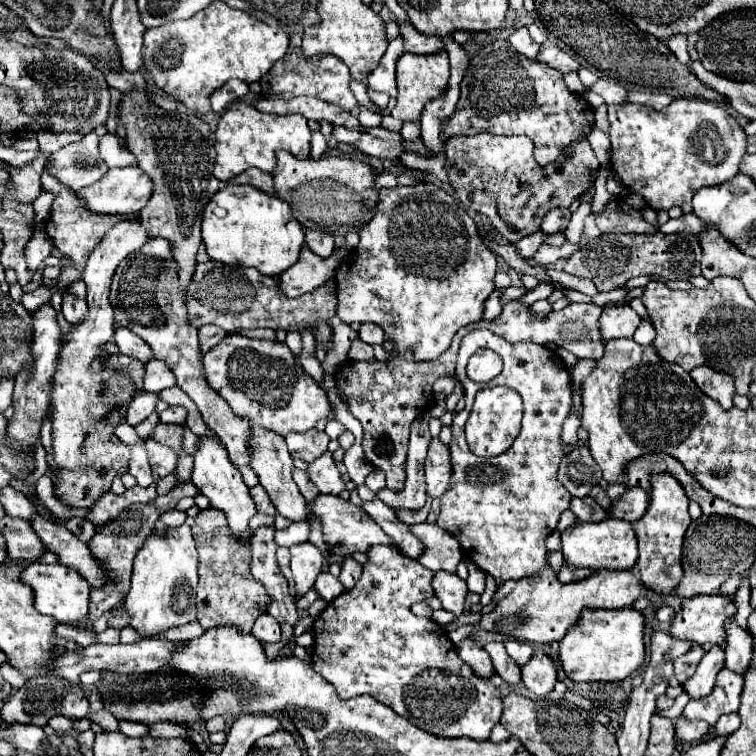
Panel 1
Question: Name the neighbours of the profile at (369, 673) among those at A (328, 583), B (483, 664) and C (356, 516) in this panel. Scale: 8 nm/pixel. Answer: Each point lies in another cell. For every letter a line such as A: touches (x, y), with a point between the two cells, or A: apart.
A: touches (336, 596)
B: touches (469, 665)
C: touches (378, 544)

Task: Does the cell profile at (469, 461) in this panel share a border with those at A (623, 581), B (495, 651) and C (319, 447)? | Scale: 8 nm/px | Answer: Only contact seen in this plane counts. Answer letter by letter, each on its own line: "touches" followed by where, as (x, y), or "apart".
A: touches (525, 577)
B: apart
C: apart

